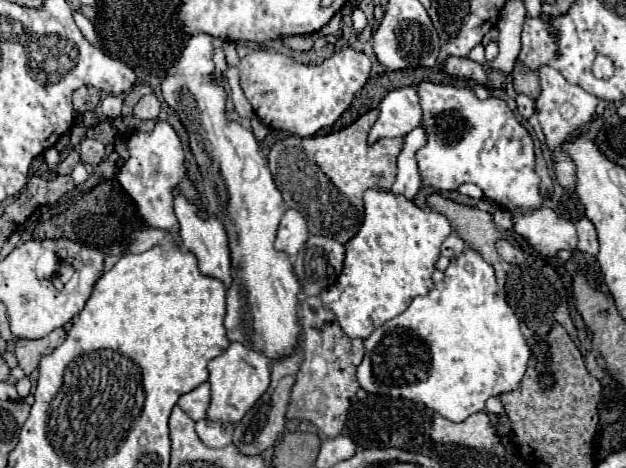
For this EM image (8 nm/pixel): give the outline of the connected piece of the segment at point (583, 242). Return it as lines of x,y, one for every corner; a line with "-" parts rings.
582,219
576,229
578,229
578,245
576,245
576,249
584,251
584,253
590,253
590,255
596,255
598,253
598,239
596,239
594,225
588,219

